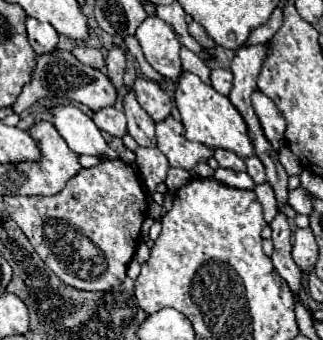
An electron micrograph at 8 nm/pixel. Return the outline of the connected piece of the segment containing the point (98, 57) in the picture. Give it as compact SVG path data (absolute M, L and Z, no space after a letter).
M78 44L72 54L74 54L82 64L86 64L86 66L92 66L92 68L96 68L96 70L102 70L102 68L104 68L104 56L102 56L102 52L96 50L96 48L90 48L90 46L86 46L86 44Z

